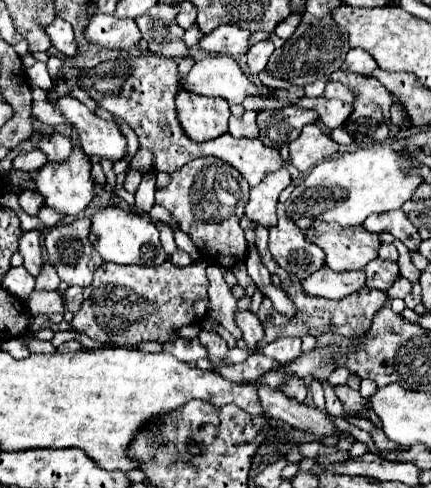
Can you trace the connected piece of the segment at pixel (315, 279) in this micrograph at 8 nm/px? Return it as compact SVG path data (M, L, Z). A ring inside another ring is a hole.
M327 266L311 274L309 278L301 280L301 288L307 296L321 296L321 298L341 298L363 288L363 274L357 272L333 272Z

